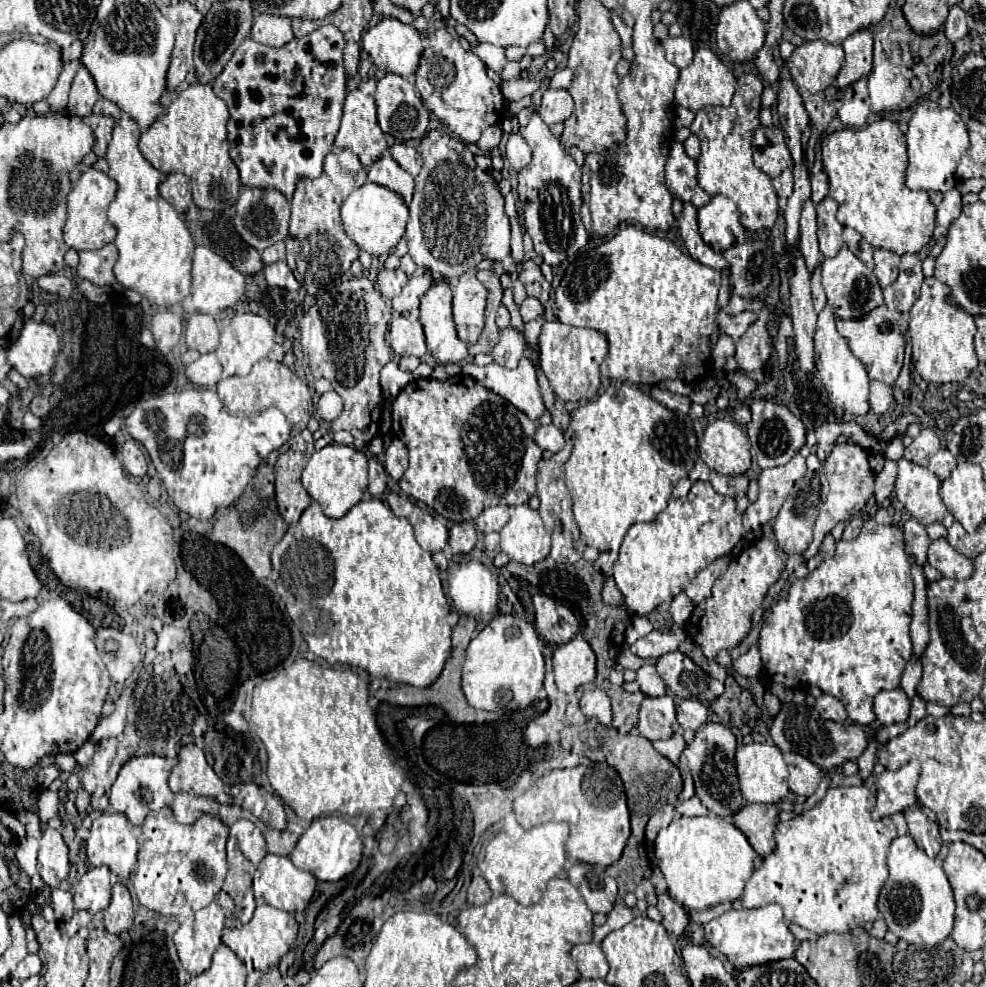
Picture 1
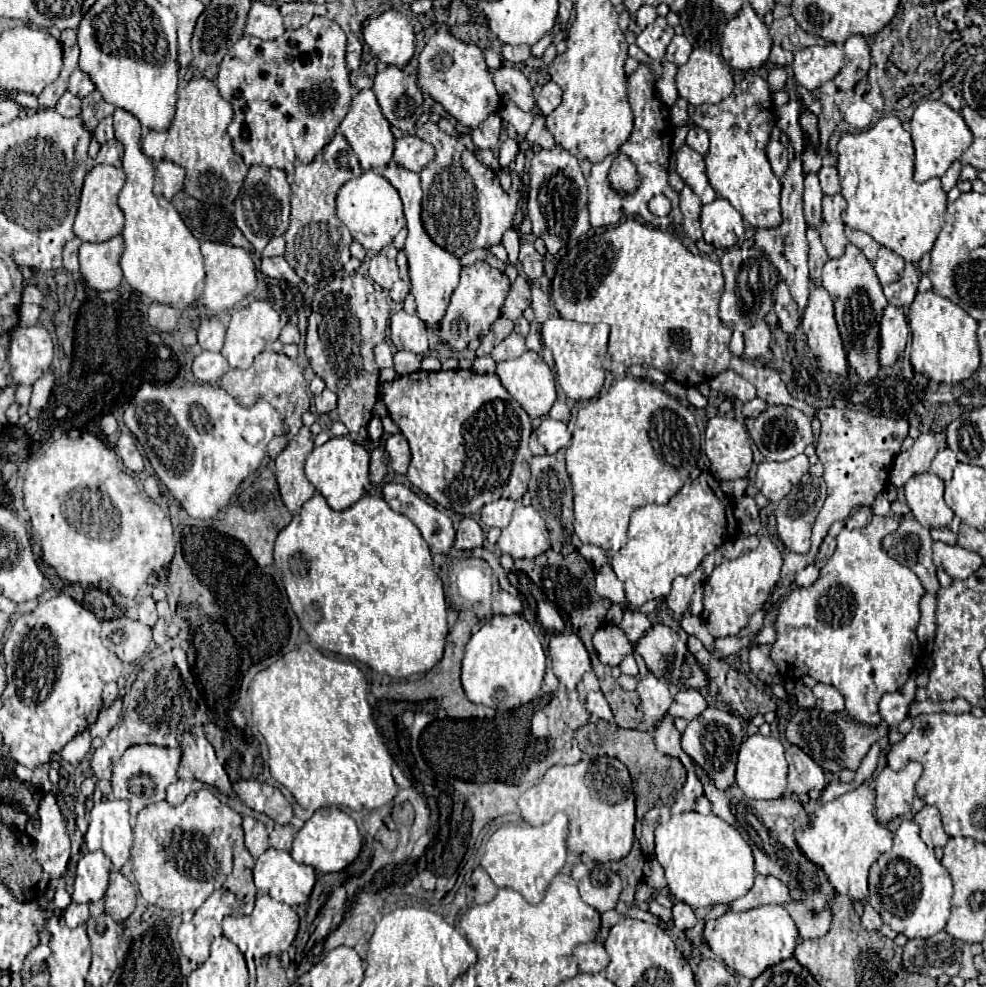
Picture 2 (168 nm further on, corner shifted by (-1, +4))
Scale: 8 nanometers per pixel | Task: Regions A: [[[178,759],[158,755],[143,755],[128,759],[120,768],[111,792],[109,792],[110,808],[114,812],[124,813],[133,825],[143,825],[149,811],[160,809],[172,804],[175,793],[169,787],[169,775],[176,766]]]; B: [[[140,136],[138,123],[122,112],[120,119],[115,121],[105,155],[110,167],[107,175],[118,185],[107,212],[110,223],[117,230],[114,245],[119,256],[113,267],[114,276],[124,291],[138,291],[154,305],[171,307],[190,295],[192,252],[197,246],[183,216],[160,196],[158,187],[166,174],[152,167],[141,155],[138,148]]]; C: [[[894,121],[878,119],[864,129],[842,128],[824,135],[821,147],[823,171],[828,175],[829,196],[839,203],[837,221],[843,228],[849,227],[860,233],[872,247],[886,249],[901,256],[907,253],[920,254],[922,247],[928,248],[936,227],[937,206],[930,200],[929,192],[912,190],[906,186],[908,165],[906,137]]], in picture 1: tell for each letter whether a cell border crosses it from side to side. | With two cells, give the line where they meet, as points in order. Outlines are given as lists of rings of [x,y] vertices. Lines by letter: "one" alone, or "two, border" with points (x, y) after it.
A: one
B: one
C: one

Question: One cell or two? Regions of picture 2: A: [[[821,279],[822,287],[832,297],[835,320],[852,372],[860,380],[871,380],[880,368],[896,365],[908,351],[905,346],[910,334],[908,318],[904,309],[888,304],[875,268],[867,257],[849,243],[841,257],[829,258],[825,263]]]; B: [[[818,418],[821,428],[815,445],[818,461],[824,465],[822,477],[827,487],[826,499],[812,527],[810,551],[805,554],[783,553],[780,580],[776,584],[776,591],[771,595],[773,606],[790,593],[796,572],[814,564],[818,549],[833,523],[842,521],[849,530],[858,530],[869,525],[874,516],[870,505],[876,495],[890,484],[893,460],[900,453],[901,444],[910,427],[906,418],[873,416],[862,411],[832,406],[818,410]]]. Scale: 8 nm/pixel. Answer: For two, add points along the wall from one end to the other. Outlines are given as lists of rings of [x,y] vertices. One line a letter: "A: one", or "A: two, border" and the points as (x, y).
A: two, border (888, 304), (883, 309), (879, 322), (877, 362), (880, 367)
B: two, border (869, 506), (857, 507), (844, 521)

